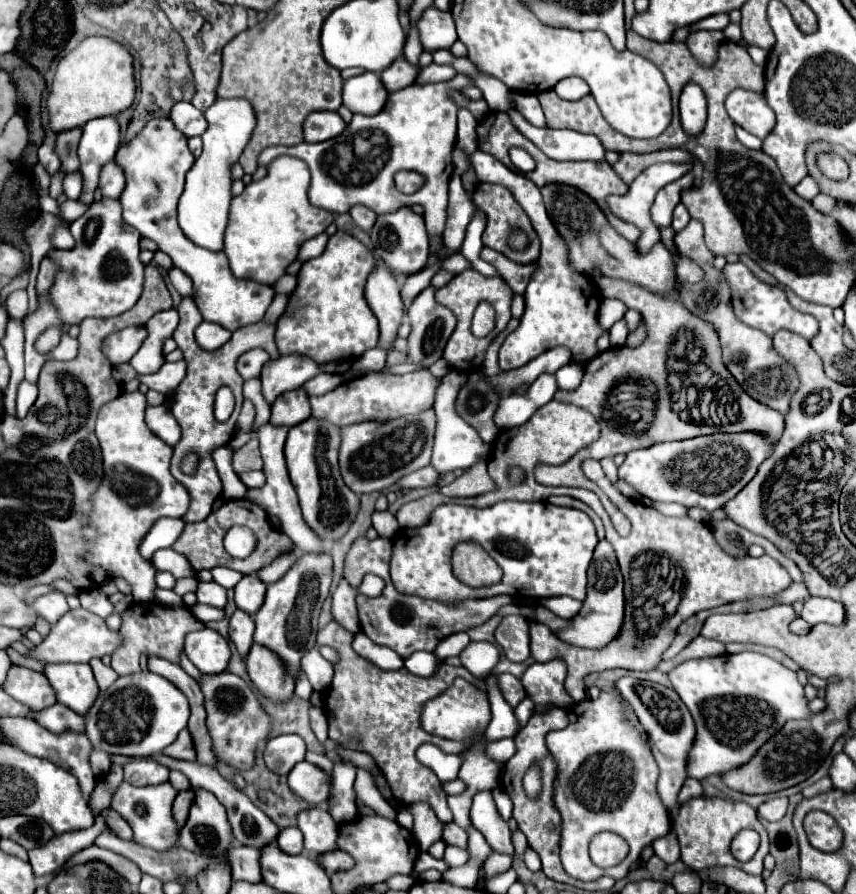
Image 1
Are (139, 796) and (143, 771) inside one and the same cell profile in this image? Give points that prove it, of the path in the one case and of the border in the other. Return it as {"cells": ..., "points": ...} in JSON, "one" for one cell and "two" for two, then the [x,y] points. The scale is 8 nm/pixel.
{"cells":"two","points":[[124,782],[129,782],[131,785],[137,787],[158,785],[161,783],[168,782]]}

